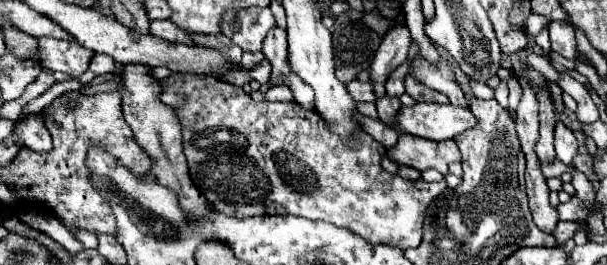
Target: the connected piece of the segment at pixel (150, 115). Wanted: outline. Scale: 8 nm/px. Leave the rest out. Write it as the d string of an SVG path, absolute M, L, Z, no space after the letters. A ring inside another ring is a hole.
M125 66L123 70L123 114L127 124L133 130L133 138L141 148L153 158L153 170L151 174L157 178L159 184L175 190L179 194L181 208L191 216L201 216L209 204L205 202L205 196L193 186L189 178L189 168L185 162L183 146L181 146L181 128L177 126L177 116L173 110L159 102L159 82L151 76L151 68L147 66Z

